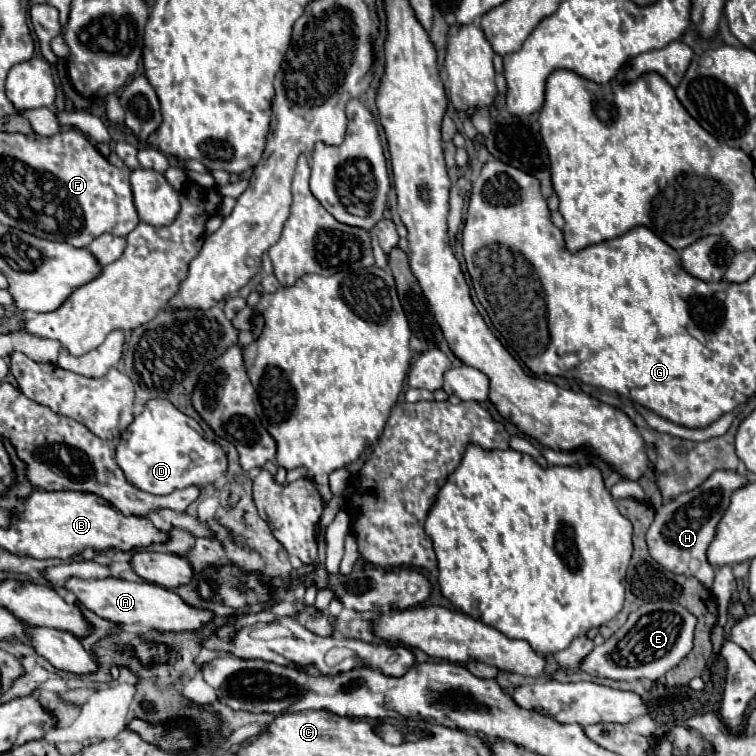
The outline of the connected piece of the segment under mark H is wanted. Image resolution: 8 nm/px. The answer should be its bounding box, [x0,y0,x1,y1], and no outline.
[646,470,748,588]

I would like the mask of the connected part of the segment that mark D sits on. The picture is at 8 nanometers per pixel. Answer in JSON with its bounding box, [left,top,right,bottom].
[116,400,228,496]

